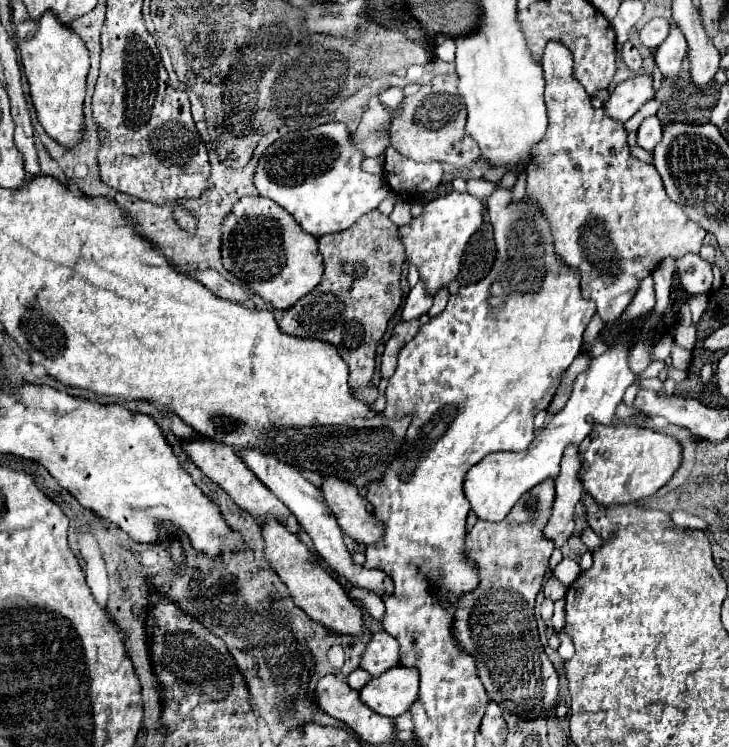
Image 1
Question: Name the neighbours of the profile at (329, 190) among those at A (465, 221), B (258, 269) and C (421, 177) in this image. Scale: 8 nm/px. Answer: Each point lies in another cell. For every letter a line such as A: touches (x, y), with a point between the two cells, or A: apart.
A: apart
B: touches (290, 214)
C: touches (386, 181)

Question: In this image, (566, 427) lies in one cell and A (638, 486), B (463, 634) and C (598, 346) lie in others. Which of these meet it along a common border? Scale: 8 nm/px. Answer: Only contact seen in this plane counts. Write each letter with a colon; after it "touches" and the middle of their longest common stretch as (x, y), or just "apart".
A: touches (592, 427)
B: touches (516, 503)
C: touches (601, 354)

